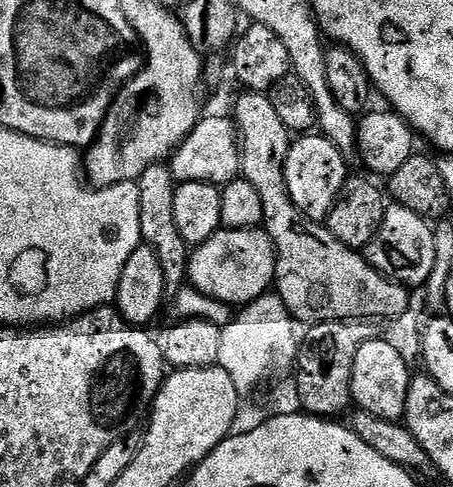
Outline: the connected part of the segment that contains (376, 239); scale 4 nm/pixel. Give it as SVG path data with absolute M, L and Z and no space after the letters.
M398 204L388 205L377 236L373 236L373 240L367 245L365 257L378 274L384 274L391 281L408 288L422 287L429 280L437 260L432 223L417 216L417 212L409 212L409 208Z

